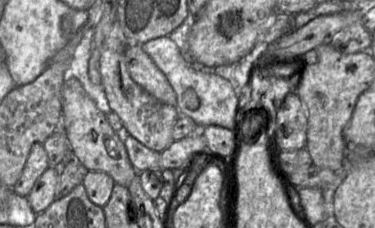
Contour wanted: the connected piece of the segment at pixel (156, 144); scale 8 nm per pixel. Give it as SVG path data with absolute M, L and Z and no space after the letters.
M116 20L104 41L100 56L101 85L105 92L105 113L110 111L116 113L128 134L147 148L162 152L174 142L173 126L181 115L177 106L161 102L133 81L125 62L127 47L128 40Z

